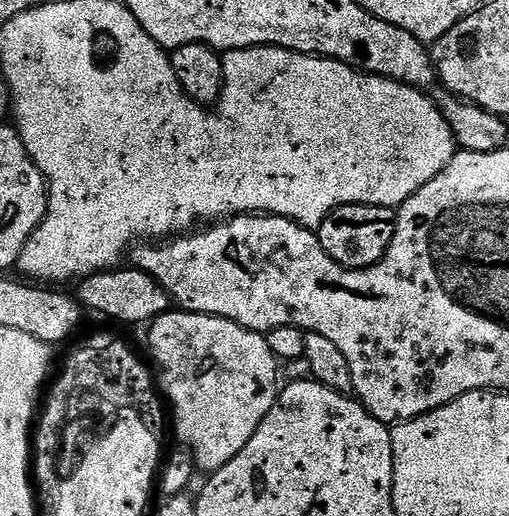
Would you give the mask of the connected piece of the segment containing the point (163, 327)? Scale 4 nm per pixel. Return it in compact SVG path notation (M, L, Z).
M173 309L159 315L150 324L148 343L158 366L164 370L164 391L172 402L172 419L176 422L179 442L191 451L201 472L222 469L254 437L258 425L276 403L278 360L261 332L251 331L217 315L199 315L196 311Z

